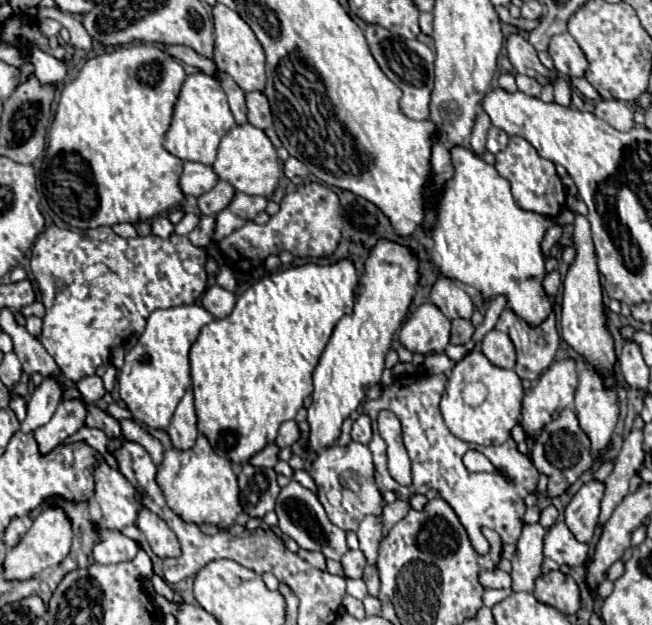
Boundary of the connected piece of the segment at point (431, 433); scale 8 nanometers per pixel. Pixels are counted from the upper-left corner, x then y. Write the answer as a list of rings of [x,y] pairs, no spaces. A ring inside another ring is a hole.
[[[431,374],[431,376],[399,376],[391,386],[381,388],[381,396],[377,400],[365,402],[363,412],[373,422],[373,440],[369,444],[369,450],[373,454],[375,470],[381,474],[381,482],[385,486],[385,460],[387,460],[387,446],[383,438],[377,432],[377,414],[379,410],[391,410],[397,414],[403,426],[403,442],[413,462],[413,492],[425,494],[429,488],[437,488],[441,492],[441,498],[447,500],[447,504],[455,510],[461,524],[465,526],[469,540],[473,548],[479,554],[489,552],[489,544],[481,534],[481,528],[495,530],[503,544],[513,544],[523,528],[523,500],[527,494],[535,492],[539,472],[529,460],[529,456],[523,456],[517,450],[517,444],[509,438],[505,444],[499,446],[471,446],[469,442],[463,442],[455,438],[449,428],[445,426],[441,412],[439,412],[439,400],[447,384],[447,374]],[[467,450],[479,450],[483,452],[491,464],[497,468],[499,474],[471,474],[463,466],[463,454]]]

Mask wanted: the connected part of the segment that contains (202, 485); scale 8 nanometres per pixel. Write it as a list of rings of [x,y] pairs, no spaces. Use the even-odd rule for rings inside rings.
[[[201,434],[193,448],[189,450],[167,450],[163,464],[157,472],[157,484],[161,486],[169,508],[181,516],[185,522],[193,524],[215,524],[223,530],[235,524],[235,518],[241,514],[239,504],[239,486],[233,466],[227,458],[221,458],[209,446],[209,440]]]

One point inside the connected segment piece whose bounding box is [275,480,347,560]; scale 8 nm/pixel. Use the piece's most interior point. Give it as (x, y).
(301, 516)

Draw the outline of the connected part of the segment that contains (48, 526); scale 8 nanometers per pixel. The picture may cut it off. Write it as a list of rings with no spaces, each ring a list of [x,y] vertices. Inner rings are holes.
[[[47,506],[35,520],[29,532],[21,538],[21,542],[7,552],[5,560],[5,578],[7,580],[27,580],[41,574],[45,568],[55,568],[69,554],[71,548],[71,520],[63,512],[61,506]]]

